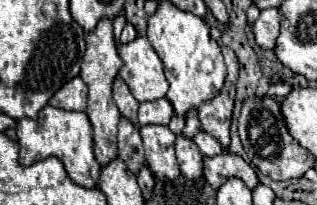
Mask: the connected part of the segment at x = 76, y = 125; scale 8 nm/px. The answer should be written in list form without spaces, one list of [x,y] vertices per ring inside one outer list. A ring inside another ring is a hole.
[[[45,106],[39,112],[37,120],[31,118],[21,118],[17,120],[17,142],[19,142],[19,162],[23,166],[33,164],[35,160],[43,160],[49,156],[57,156],[63,160],[67,174],[73,178],[73,182],[95,188],[99,182],[99,162],[95,160],[93,154],[93,128],[85,112],[69,112],[53,106]]]

